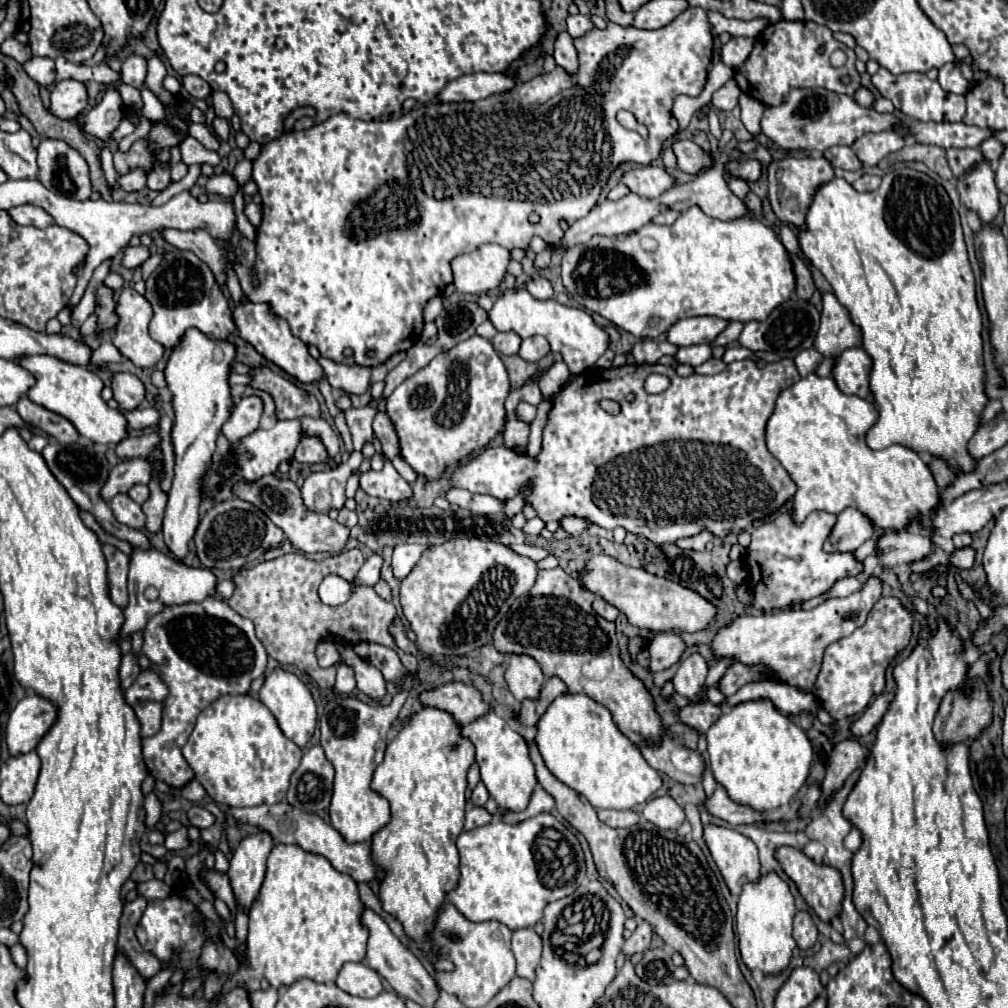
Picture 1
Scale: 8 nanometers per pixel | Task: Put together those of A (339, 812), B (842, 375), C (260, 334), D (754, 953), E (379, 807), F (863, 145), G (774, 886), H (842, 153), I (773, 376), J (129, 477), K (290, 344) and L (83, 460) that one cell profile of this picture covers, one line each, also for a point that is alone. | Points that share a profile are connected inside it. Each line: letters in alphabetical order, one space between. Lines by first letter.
A E
B
C K
D G
F
H
I
J
L

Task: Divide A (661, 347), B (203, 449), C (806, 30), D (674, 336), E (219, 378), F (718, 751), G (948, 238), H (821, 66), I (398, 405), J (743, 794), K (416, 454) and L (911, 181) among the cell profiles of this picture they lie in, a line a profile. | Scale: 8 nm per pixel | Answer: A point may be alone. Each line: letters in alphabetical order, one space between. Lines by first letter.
A
B E
C H
D
F J
G L
I K

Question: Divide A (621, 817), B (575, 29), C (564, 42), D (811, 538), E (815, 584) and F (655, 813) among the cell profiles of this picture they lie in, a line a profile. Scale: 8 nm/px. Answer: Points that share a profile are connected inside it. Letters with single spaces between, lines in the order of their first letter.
A
B
C
D E
F

